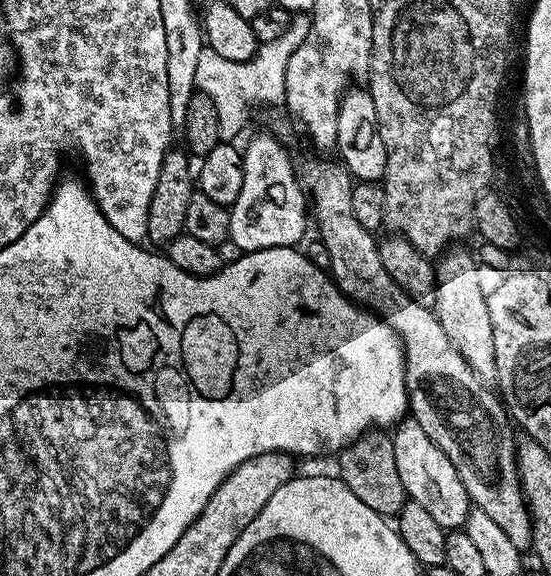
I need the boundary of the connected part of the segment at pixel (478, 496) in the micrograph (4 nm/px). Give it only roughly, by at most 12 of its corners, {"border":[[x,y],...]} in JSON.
{"border":[[344,163],[299,171],[347,299],[401,338],[411,418],[519,549],[511,419],[387,273]]}

